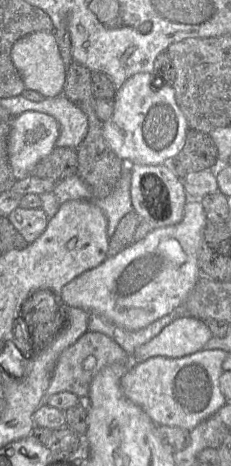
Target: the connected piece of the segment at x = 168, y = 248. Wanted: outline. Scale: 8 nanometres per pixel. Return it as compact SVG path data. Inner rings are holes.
M187 194L181 222L153 229L142 240L70 281L62 288L60 303L98 313L129 331L147 327L183 304L202 276L199 250L207 224L201 198Z

